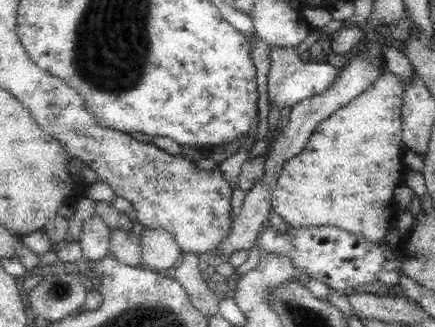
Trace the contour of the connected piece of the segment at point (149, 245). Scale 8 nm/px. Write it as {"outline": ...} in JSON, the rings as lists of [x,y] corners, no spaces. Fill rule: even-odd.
{"outline":[[[145,230],[141,239],[144,266],[154,272],[172,274],[183,254],[173,237],[163,230]]]}

